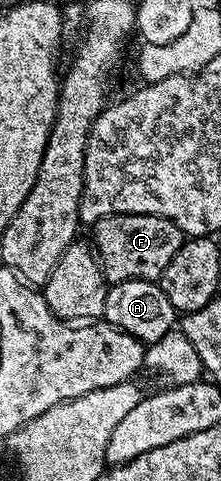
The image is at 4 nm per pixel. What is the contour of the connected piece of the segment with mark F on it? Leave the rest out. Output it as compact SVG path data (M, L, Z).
M115 214L99 218L91 227L91 245L100 259L100 270L105 283L126 280L159 279L160 274L170 264L174 252L186 241L186 236L172 223L172 219L149 214Z

